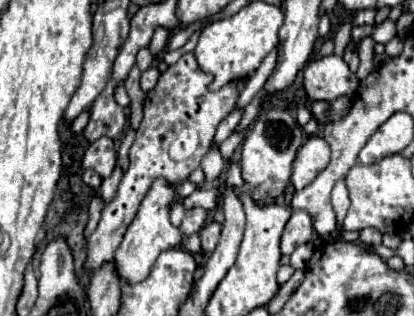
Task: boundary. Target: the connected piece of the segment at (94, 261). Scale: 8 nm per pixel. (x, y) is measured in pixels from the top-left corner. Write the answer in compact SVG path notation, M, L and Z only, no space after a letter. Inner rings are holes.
M186 52L176 64L168 66L168 70L160 74L158 84L146 92L144 118L130 148L130 168L118 186L116 198L104 206L98 228L88 238L88 256L84 262L88 272L94 272L100 266L112 262L128 224L134 220L142 198L156 178L164 178L168 184L176 186L200 166L200 160L210 150L218 124L234 110L238 94L246 86L244 80L240 80L226 84L218 92L212 92L208 90L210 82L212 76L200 70L192 52Z

